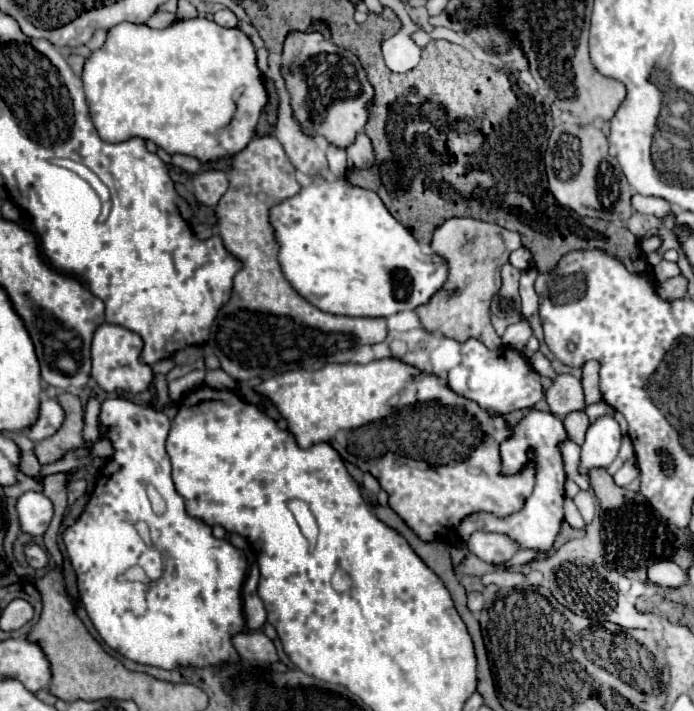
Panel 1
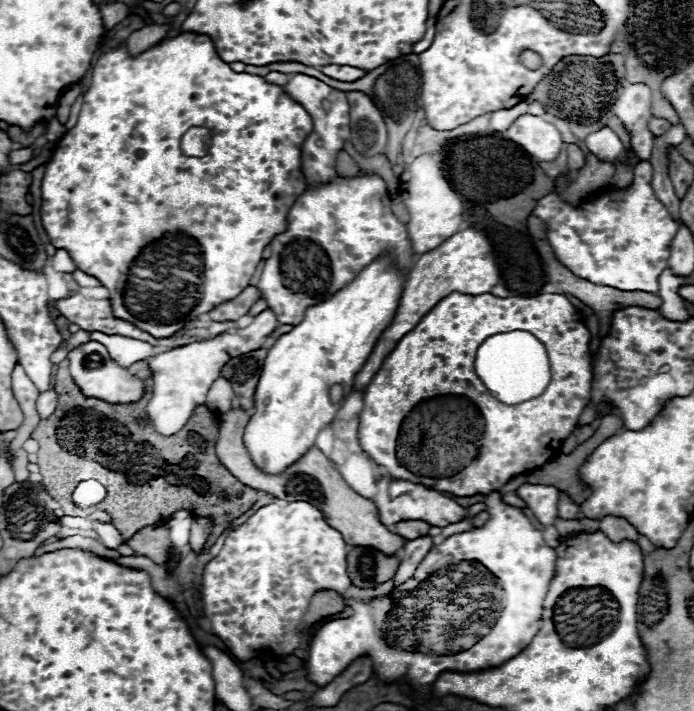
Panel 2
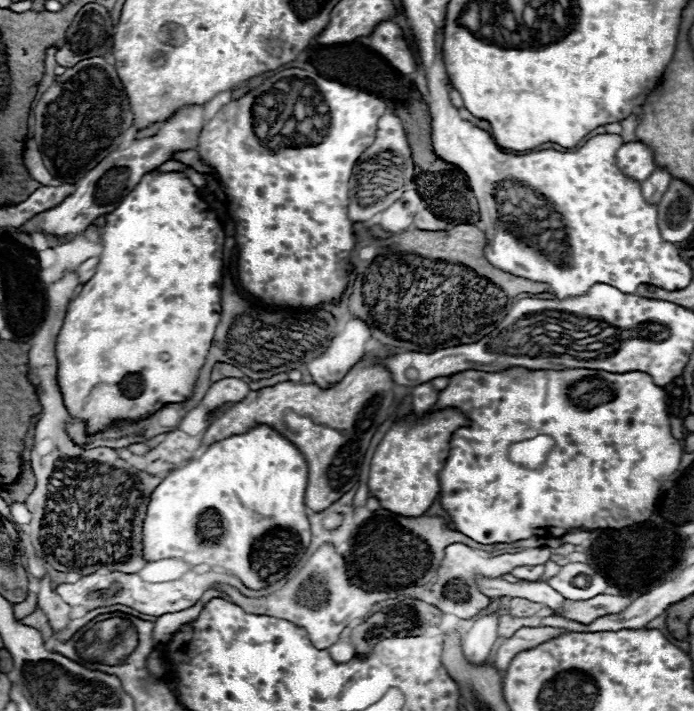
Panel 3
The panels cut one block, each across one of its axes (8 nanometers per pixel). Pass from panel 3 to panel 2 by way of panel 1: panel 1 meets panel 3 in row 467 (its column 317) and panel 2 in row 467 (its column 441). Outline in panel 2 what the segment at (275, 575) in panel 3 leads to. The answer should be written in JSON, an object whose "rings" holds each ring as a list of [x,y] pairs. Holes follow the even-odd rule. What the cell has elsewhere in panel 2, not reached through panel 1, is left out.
{"rings":[[[388,258],[372,262],[348,286],[338,290],[330,300],[308,308],[304,312],[304,320],[296,324],[288,334],[282,334],[276,340],[276,344],[268,350],[254,392],[254,414],[250,416],[244,430],[244,444],[256,468],[260,468],[266,474],[282,474],[290,464],[298,462],[314,446],[316,434],[334,420],[334,414],[340,406],[340,402],[330,402],[330,388],[338,384],[342,386],[344,396],[350,394],[354,376],[366,364],[374,344],[378,342],[378,336],[394,318],[404,278],[406,274],[400,274]]]}

